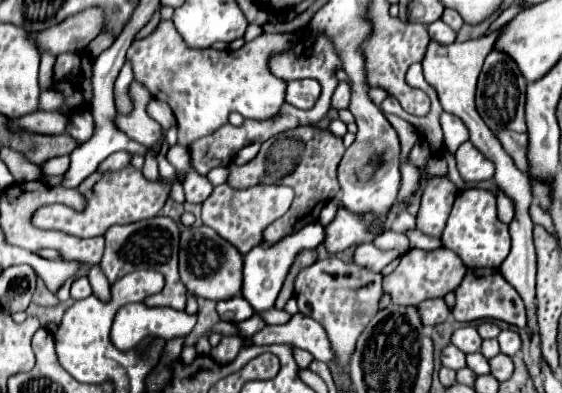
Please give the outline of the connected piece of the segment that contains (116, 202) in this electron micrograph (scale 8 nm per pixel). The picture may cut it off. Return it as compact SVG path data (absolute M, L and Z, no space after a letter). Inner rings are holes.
M128 166L122 172L106 172L106 174L94 172L76 190L86 200L84 210L74 210L66 204L48 204L48 206L38 208L38 212L32 216L32 224L36 228L64 230L64 232L80 236L80 238L100 236L114 224L132 224L138 220L154 218L162 210L162 206L170 194L170 180L148 182L142 176L142 172L134 170L134 166Z

